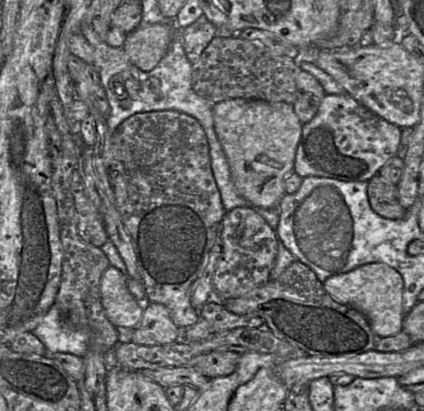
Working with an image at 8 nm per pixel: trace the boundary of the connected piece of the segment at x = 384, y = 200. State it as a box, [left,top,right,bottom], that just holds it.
[367,174,407,218]

